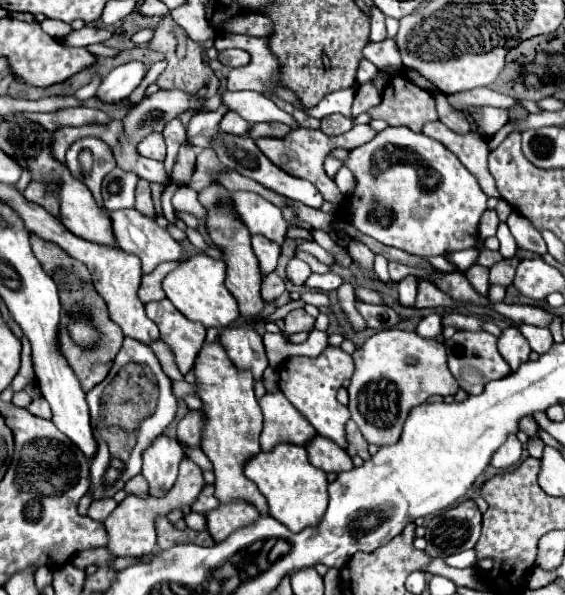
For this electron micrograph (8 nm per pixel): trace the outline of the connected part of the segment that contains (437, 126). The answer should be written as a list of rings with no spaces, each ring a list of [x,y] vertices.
[[[440,121],[424,123],[422,133],[432,137],[432,139],[436,139],[436,141],[440,141],[444,147],[448,147],[468,167],[468,171],[472,171],[478,177],[480,187],[482,187],[482,191],[488,197],[500,199],[498,189],[494,185],[494,179],[492,179],[492,175],[488,171],[488,147],[486,147],[486,139],[482,139],[474,131],[466,133],[466,135],[460,135],[460,133],[448,129]]]

